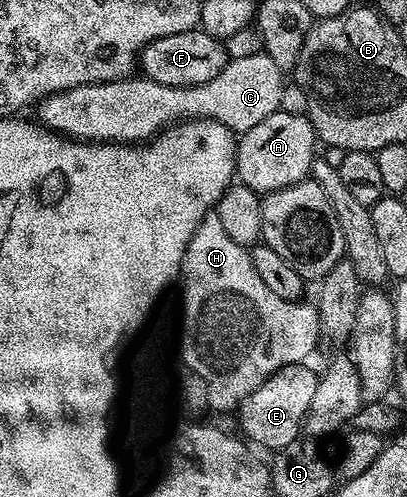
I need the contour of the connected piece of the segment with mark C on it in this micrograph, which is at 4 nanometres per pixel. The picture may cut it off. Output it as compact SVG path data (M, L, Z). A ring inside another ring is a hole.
M262 51L247 58L226 60L223 71L219 71L215 79L180 89L160 85L141 75L71 87L43 98L35 109L36 120L66 139L90 143L144 143L176 126L176 121L193 123L198 119L210 123L218 121L223 128L234 129L234 134L240 135L281 109L281 77L283 70Z

